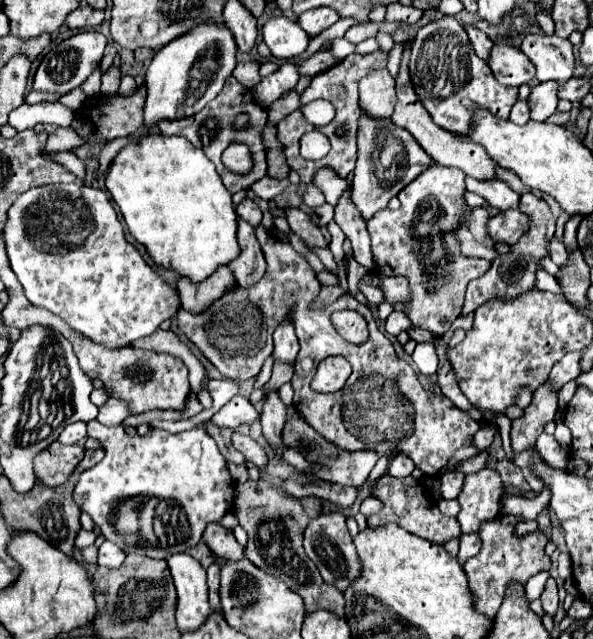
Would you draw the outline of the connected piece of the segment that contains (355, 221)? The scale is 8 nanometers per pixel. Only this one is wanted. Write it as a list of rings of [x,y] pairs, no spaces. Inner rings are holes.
[[[347,186],[347,190],[341,194],[335,206],[335,222],[351,240],[355,260],[363,264],[367,270],[373,270],[373,254],[371,254],[371,238],[367,232],[367,222],[361,216],[361,212],[357,212],[357,206],[351,200],[351,186]]]

